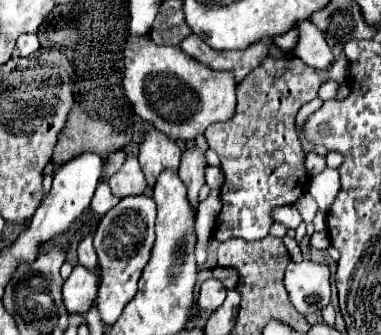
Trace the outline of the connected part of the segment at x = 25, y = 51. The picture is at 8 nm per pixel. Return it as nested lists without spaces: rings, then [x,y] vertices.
[[[23,34],[23,36],[19,36],[19,40],[17,40],[17,50],[19,50],[21,56],[33,54],[39,46],[41,46],[41,44],[39,44],[39,40],[37,40],[37,34]]]

